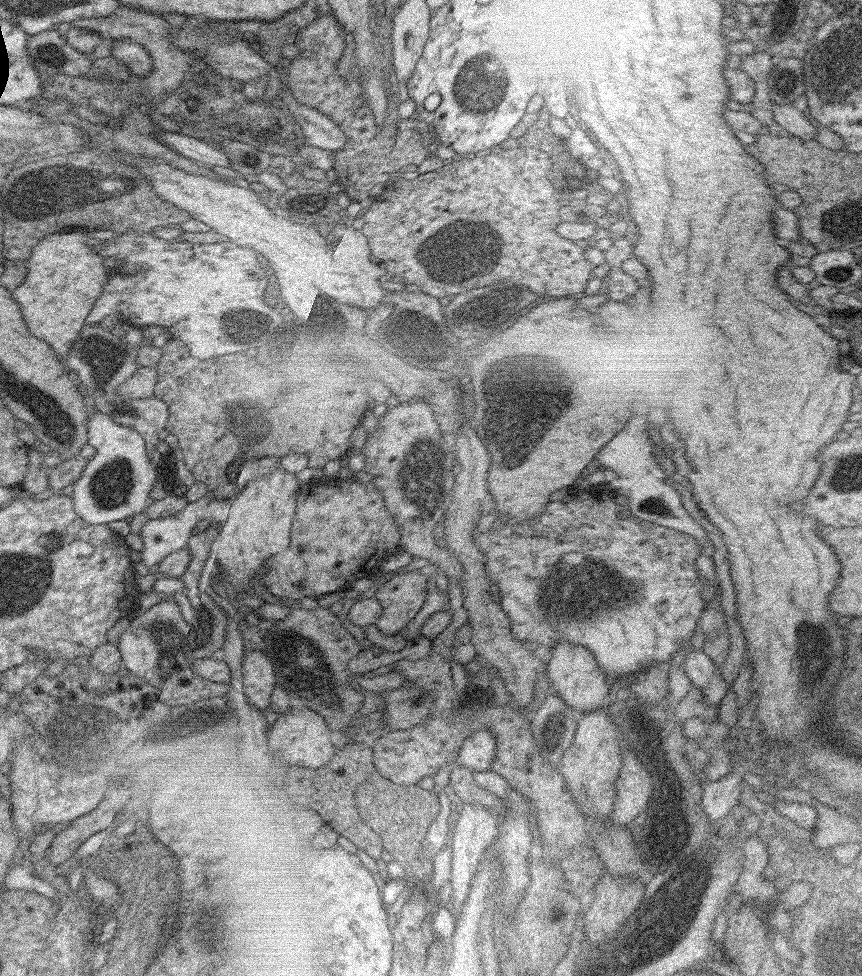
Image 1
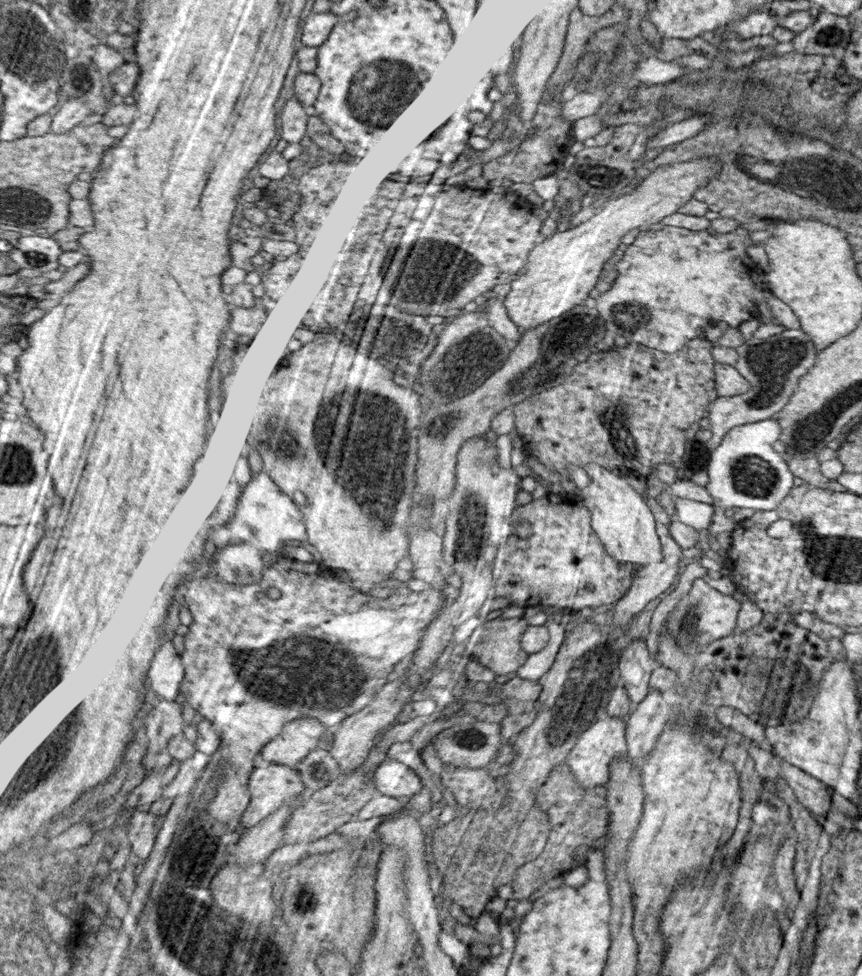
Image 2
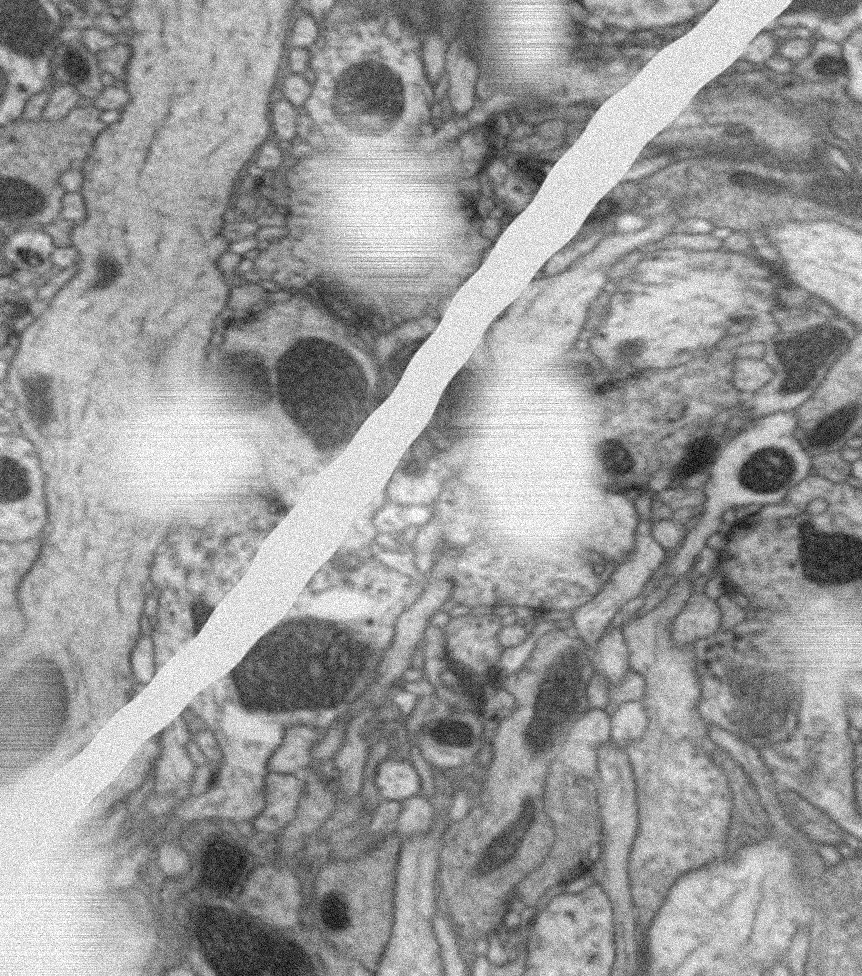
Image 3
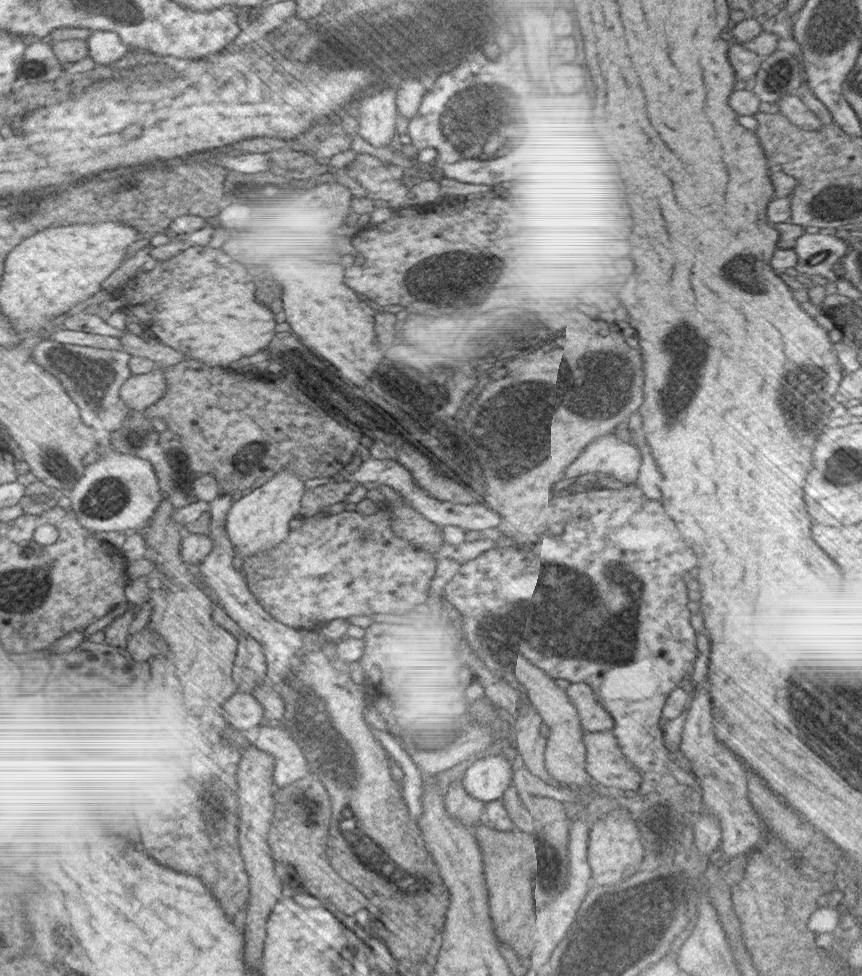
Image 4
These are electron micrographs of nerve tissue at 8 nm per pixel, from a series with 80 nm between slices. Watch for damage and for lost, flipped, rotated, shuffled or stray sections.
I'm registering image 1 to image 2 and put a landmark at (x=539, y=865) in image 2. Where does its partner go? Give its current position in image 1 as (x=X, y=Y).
(x=359, y=827)

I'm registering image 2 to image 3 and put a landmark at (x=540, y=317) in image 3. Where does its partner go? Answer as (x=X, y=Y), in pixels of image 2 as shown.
(x=557, y=271)

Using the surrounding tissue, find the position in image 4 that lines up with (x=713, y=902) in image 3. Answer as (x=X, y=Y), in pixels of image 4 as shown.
(x=158, y=908)

